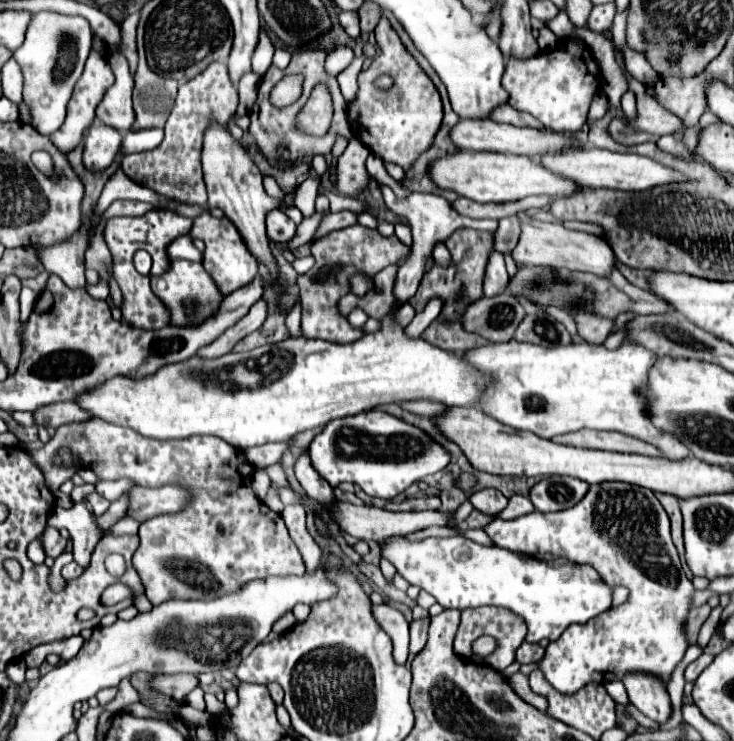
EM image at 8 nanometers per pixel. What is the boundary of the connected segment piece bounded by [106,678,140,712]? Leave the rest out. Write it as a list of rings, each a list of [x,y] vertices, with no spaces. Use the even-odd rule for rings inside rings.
[[[126,678],[122,684],[118,684],[118,694],[116,694],[116,700],[110,702],[106,706],[106,710],[110,712],[122,712],[128,704],[132,702],[140,702],[140,694],[134,690],[134,686],[130,684],[130,680]]]

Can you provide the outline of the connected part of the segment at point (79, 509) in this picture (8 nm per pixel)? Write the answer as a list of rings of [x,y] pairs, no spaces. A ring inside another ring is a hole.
[[[80,502],[69,510],[55,507],[48,517],[48,524],[68,530],[74,544],[74,562],[86,570],[90,566],[90,556],[102,538],[102,532],[96,528],[88,506]]]

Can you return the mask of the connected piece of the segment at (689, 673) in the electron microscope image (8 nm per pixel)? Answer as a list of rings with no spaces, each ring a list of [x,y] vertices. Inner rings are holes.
[[[700,654],[700,658],[694,660],[694,662],[686,668],[686,680],[688,680],[688,682],[694,682],[694,678],[698,678],[698,674],[700,674],[712,660],[714,660],[714,656],[710,656],[710,654]]]

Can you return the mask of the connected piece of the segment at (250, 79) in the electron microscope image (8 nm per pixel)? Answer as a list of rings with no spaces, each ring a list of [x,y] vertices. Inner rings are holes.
[[[252,70],[246,72],[240,82],[238,82],[238,96],[240,96],[240,102],[238,102],[238,108],[236,108],[236,114],[232,120],[248,114],[256,102],[256,94],[258,94],[258,82],[260,82],[260,76],[254,74]]]

